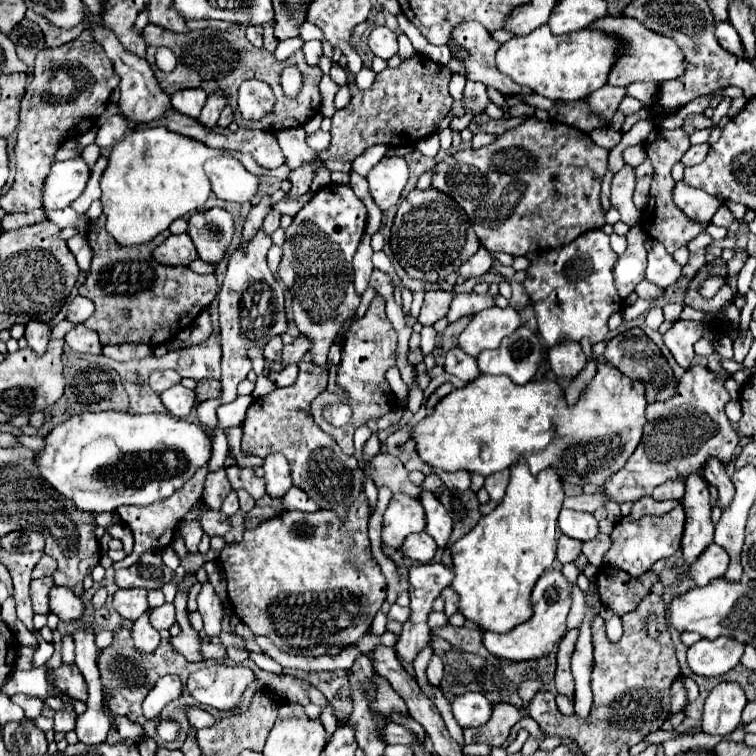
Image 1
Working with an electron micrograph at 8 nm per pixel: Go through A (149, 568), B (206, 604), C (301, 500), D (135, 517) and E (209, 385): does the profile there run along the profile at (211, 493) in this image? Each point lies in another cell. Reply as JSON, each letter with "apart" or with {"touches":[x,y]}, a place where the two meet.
{"A":"apart","B":"apart","C":"apart","D":{"touches":[202,486]},"E":"apart"}

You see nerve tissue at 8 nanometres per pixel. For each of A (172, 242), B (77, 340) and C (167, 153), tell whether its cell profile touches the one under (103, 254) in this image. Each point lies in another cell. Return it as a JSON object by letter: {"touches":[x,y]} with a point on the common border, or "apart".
{"A":{"touches":[158,260]},"B":{"touches":[95,332]},"C":{"touches":[112,236]}}

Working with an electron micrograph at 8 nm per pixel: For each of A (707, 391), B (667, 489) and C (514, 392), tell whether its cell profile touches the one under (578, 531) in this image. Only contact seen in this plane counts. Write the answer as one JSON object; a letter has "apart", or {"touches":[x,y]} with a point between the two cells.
{"A":{"touches":[578,510]},"B":"apart","C":"apart"}

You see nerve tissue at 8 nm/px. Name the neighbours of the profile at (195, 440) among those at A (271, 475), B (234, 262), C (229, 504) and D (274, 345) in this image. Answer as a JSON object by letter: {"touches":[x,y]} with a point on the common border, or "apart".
{"A":"apart","B":{"touches":[204,431]},"C":"apart","D":"apart"}

